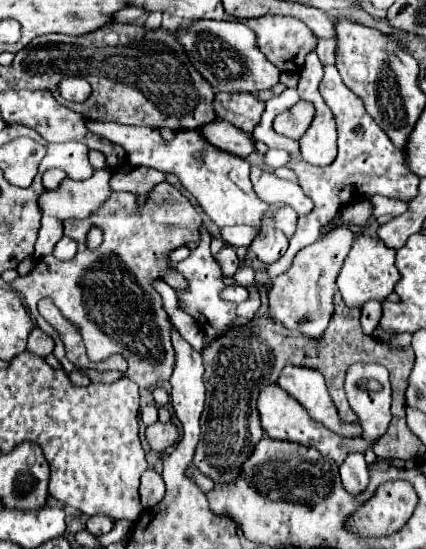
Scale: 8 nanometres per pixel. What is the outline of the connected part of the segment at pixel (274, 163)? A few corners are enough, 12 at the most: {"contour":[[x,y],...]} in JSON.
{"contour":[[270,149],[264,163],[270,168],[283,167],[284,151]]}

